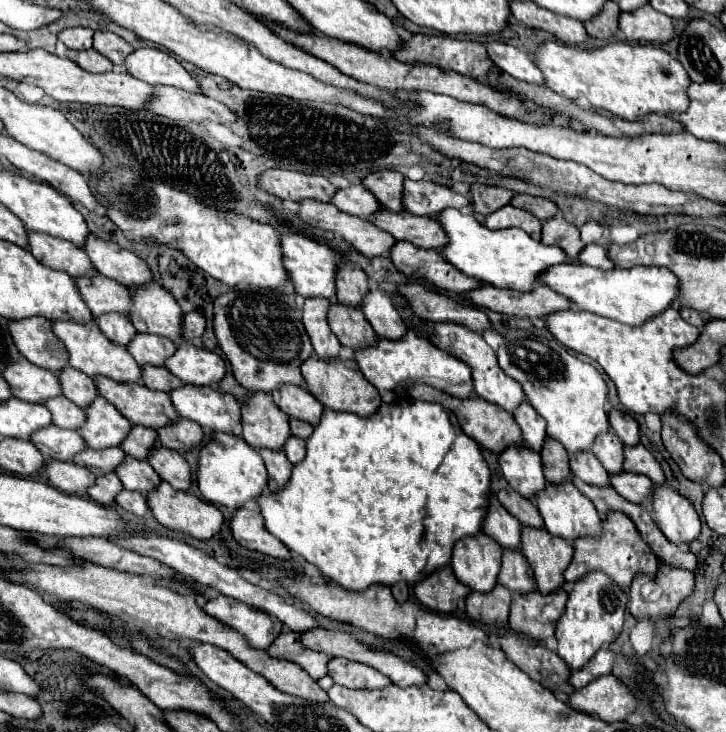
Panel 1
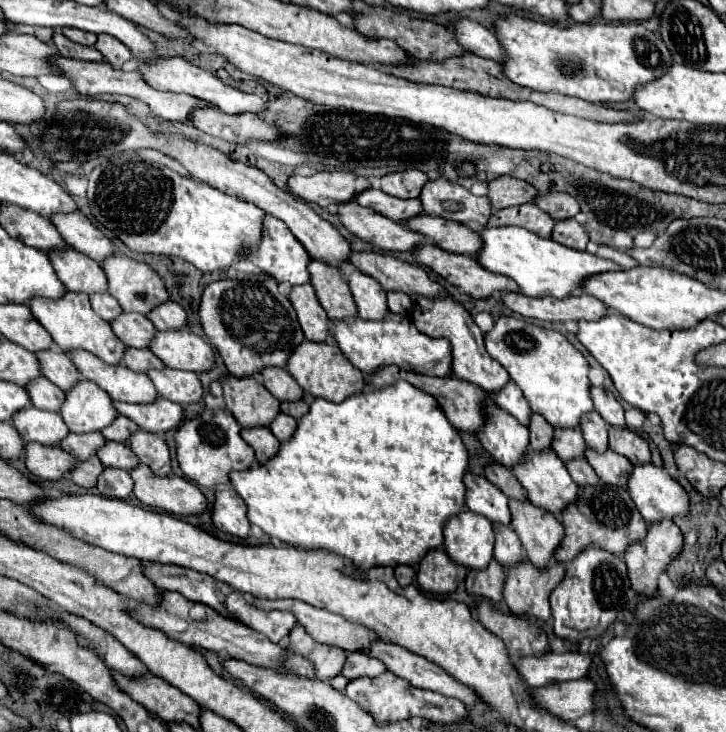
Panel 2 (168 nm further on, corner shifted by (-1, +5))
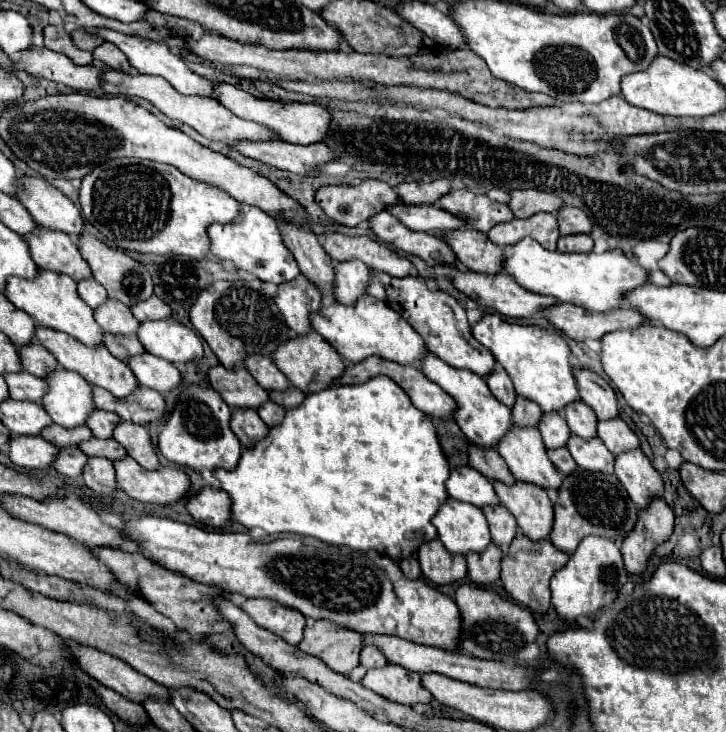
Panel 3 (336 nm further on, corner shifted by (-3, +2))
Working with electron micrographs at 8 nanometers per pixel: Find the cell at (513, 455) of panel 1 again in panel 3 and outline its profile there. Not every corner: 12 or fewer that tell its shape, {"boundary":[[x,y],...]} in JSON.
{"boundary":[[430,352],[420,370],[454,398],[452,420],[476,446],[494,448],[510,408],[482,376]]}

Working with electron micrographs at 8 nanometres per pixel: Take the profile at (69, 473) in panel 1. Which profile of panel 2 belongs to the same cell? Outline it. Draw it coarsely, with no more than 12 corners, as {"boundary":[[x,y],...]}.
{"boundary":[[26,445],[26,467],[58,481],[76,459],[60,447]]}

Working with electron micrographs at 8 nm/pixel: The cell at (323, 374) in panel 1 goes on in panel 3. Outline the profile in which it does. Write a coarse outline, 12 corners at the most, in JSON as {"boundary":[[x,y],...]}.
{"boundary":[[314,330],[272,352],[304,394],[330,388],[346,368]]}

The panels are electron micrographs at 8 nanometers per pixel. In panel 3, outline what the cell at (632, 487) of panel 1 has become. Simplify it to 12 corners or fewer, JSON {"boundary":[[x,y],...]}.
{"boundary":[[568,438],[568,452],[590,472],[614,472],[600,438]]}

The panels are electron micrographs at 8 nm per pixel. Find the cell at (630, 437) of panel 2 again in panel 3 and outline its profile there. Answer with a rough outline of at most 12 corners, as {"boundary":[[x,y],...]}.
{"boundary":[[618,416],[598,422],[598,438],[612,454],[640,448]]}

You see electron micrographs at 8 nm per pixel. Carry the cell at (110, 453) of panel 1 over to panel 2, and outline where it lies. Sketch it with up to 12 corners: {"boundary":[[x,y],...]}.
{"boundary":[[70,433],[60,447],[78,461],[106,445],[98,433]]}

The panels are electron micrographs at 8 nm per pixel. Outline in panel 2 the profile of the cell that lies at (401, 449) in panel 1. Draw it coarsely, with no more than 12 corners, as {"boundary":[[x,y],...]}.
{"boundary":[[406,381],[314,399],[230,473],[248,519],[356,571],[414,567],[470,461]]}

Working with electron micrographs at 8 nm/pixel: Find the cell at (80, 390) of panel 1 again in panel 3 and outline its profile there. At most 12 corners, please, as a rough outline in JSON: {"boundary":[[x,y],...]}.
{"boundary":[[38,342],[20,346],[20,362],[34,376],[54,372],[56,358]]}

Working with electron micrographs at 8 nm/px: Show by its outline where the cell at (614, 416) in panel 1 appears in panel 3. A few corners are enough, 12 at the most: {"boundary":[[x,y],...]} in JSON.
{"boundary":[[574,368],[580,400],[598,420],[618,416],[616,394],[588,368]]}

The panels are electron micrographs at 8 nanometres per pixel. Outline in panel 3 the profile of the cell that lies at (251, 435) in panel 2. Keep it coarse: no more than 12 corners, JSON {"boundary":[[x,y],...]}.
{"boundary":[[232,410],[230,428],[242,446],[268,432],[256,410]]}

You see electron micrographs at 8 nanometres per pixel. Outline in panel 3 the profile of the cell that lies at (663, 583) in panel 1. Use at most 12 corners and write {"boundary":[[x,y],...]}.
{"boundary":[[664,498],[640,510],[622,542],[626,570],[644,572],[670,538],[674,512]]}

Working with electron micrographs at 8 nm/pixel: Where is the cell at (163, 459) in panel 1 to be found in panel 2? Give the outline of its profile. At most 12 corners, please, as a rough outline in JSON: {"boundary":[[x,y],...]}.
{"boundary":[[138,431],[130,447],[156,475],[172,475],[164,435]]}

